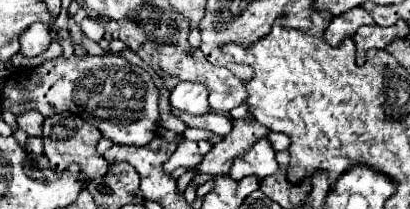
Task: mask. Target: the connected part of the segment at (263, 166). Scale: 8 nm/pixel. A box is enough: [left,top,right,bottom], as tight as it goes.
[229,137,277,181]

